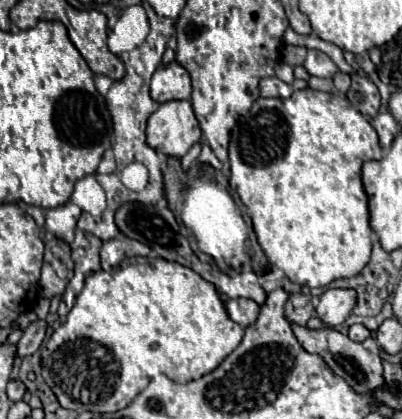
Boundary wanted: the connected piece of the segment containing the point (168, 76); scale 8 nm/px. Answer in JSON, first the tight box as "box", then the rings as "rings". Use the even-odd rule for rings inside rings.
{"box":[150,61,190,103],"rings":[[[172,61],[170,65],[160,65],[152,75],[150,97],[158,103],[166,103],[172,99],[190,99],[190,93],[190,75],[178,61]]]}

